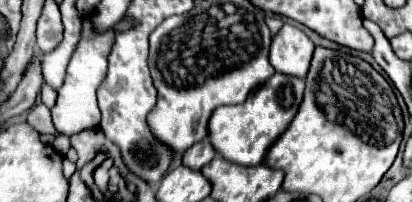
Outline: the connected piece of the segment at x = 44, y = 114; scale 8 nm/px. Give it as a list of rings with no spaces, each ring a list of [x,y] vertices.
[[[36,104],[30,112],[28,112],[28,122],[40,130],[42,134],[52,134],[58,136],[58,132],[52,126],[52,118],[50,118],[50,110],[44,104]]]

